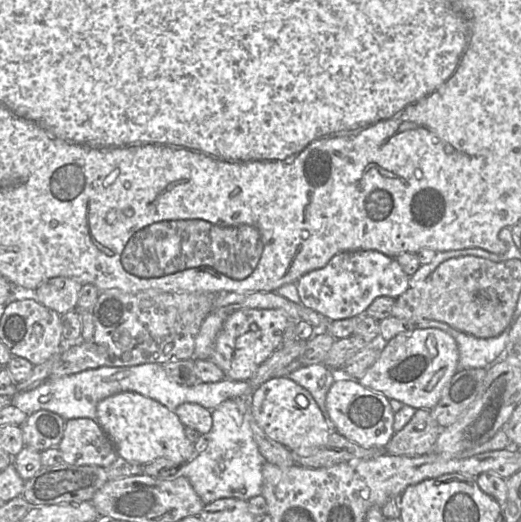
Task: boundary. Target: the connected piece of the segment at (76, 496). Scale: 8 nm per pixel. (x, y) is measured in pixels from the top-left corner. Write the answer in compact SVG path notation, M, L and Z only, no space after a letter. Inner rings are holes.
M120 456L111 465L106 467L71 465L65 462L54 466L43 466L32 478L25 481L22 496L32 506L91 501L95 493L107 482L143 474L143 466L132 464Z

